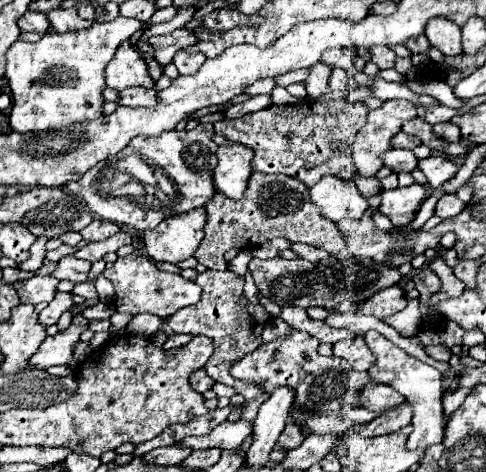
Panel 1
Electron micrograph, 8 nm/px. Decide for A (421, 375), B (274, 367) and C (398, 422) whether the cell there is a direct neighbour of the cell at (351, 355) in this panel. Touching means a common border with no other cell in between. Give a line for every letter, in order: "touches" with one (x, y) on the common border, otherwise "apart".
A: touches (371, 351)
B: touches (359, 370)
C: apart

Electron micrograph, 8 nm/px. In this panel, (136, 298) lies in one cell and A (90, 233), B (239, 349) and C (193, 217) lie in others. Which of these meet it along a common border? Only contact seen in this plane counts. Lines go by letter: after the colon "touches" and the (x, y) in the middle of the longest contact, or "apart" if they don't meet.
A: apart
B: touches (191, 304)
C: touches (149, 256)

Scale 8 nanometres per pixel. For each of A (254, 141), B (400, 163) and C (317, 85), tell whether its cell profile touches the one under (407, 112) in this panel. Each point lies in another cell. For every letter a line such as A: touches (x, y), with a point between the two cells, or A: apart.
A: touches (364, 125)
B: touches (382, 157)
C: apart

